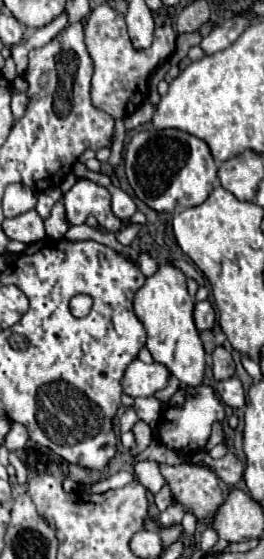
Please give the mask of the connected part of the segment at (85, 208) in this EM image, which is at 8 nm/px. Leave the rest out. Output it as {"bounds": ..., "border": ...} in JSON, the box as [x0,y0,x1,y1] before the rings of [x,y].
{"bounds":[64,179,122,233],"border":[[[80,179],[64,197],[66,207],[66,223],[68,225],[82,225],[90,215],[98,219],[100,225],[104,225],[108,231],[116,233],[122,227],[122,221],[112,213],[110,207],[110,193],[102,185]]]}

